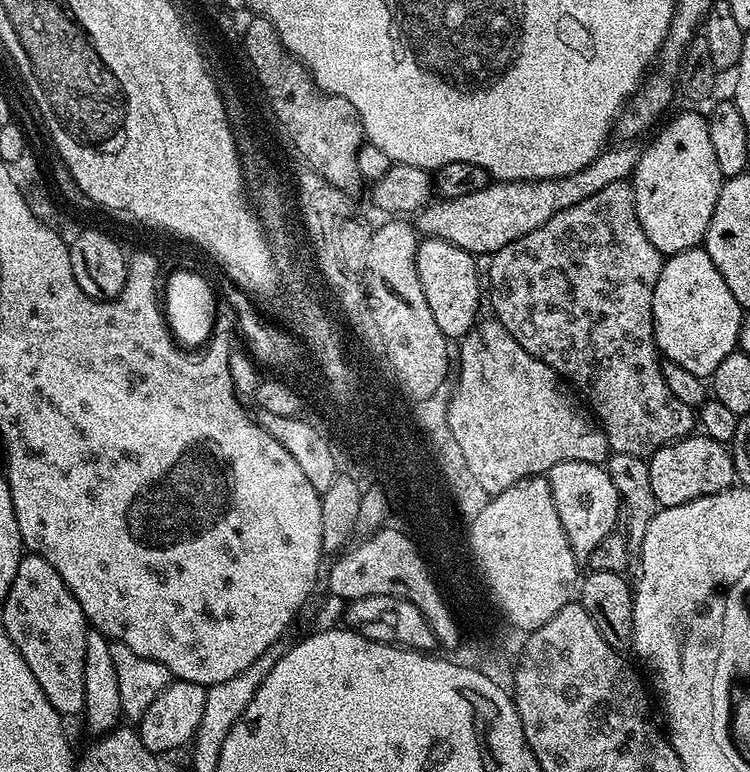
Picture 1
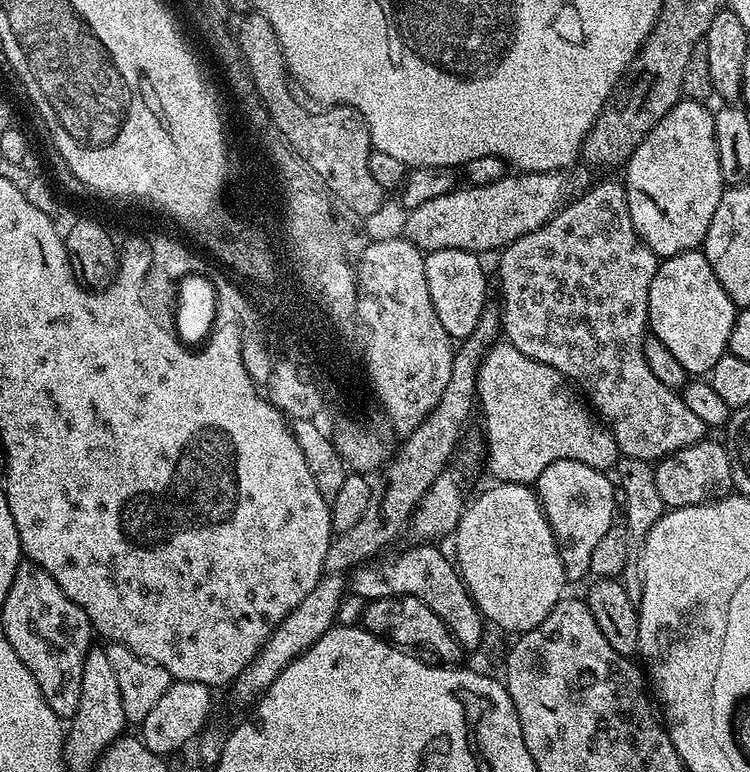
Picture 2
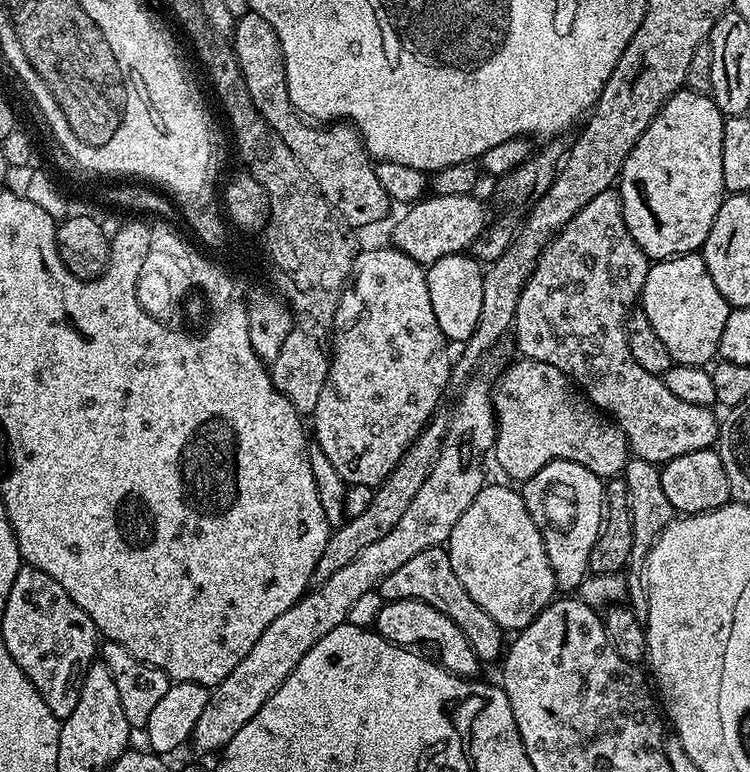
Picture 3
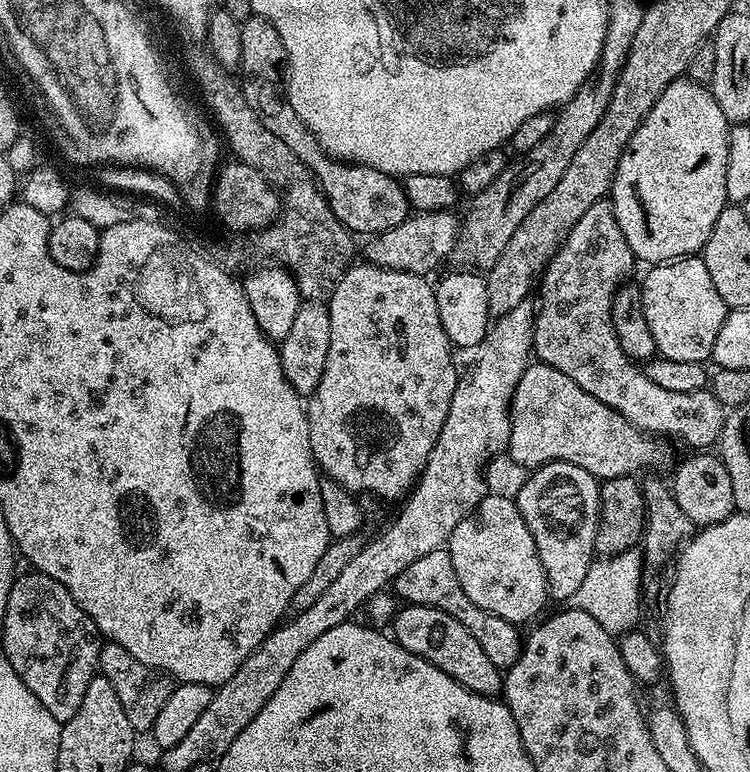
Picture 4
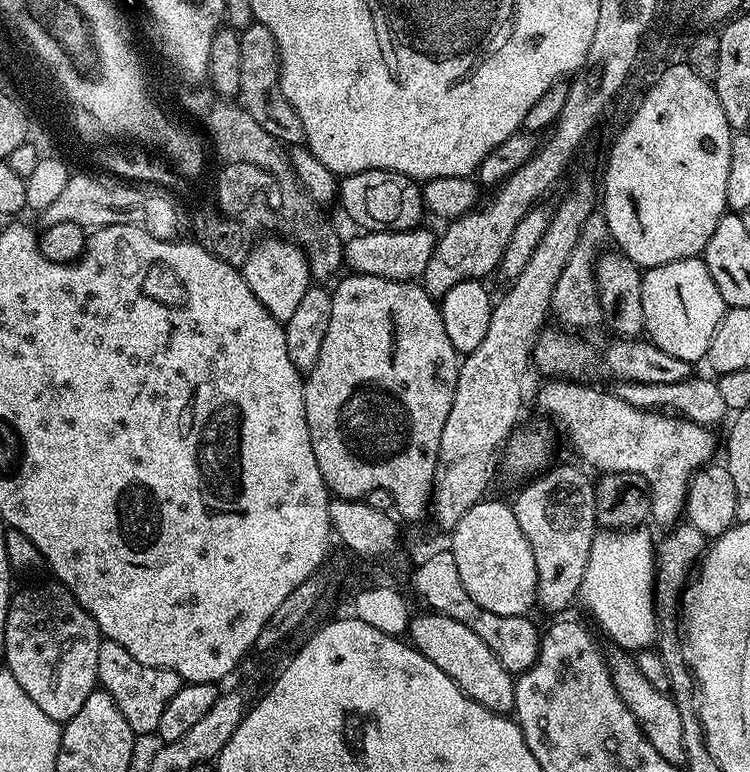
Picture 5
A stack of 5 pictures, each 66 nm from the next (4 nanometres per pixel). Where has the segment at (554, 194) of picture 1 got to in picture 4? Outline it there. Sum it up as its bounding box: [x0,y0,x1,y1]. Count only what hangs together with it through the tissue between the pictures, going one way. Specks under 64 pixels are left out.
[367,210,460,276]

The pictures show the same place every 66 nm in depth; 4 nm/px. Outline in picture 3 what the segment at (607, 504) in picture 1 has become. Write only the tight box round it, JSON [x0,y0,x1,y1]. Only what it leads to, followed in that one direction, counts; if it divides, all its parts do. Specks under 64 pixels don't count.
[523,460,606,593]

